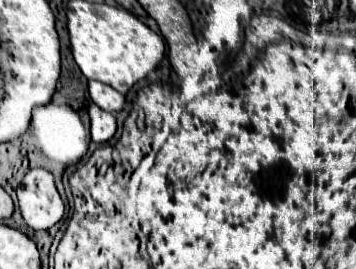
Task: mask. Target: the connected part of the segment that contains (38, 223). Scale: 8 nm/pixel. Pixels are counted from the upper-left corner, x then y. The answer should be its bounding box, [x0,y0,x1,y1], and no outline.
[17,169,65,231]

